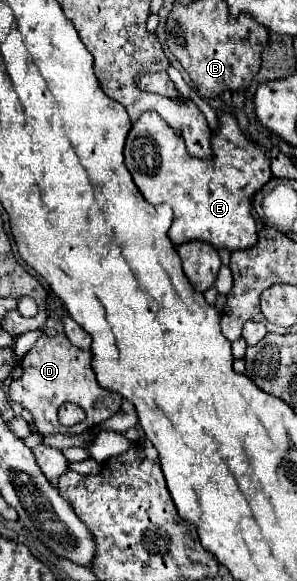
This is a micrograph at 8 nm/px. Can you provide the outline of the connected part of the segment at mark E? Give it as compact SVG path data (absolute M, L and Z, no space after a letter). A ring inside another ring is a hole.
M155 112L143 114L131 128L125 144L125 166L131 172L135 186L139 192L145 196L149 204L161 204L167 202L173 212L173 224L169 230L169 238L175 246L191 242L191 240L205 240L211 242L215 248L227 248L227 250L245 250L257 242L257 224L255 218L251 216L251 196L261 190L269 178L271 178L271 168L269 168L269 156L267 150L249 142L243 132L239 130L235 118L227 112L219 112L221 128L219 132L213 134L213 150L215 158L211 160L199 160L187 154L183 140L167 122L159 118Z

